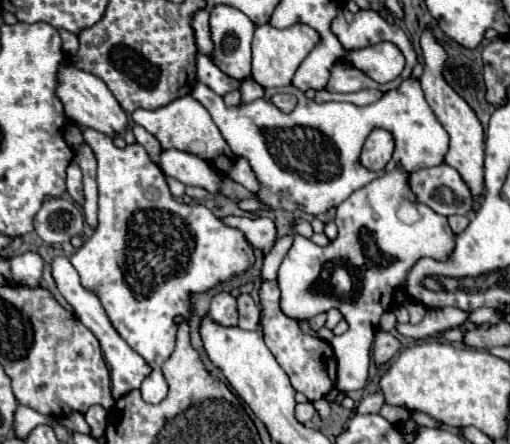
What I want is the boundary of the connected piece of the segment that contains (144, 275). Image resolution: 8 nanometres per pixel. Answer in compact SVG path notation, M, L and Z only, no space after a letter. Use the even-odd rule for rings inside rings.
M83 129L83 139L97 157L99 225L93 237L85 241L85 245L77 249L69 261L81 277L81 285L99 297L115 331L153 367L155 373L141 384L143 399L147 403L161 403L168 393L161 363L165 363L175 349L179 329L175 317L183 317L185 321L191 319L191 295L205 293L219 283L229 283L233 277L243 275L249 267L253 267L255 253L241 231L225 227L205 205L181 205L175 201L163 171L151 161L145 147L129 145L129 149L119 149L109 135L95 129Z

